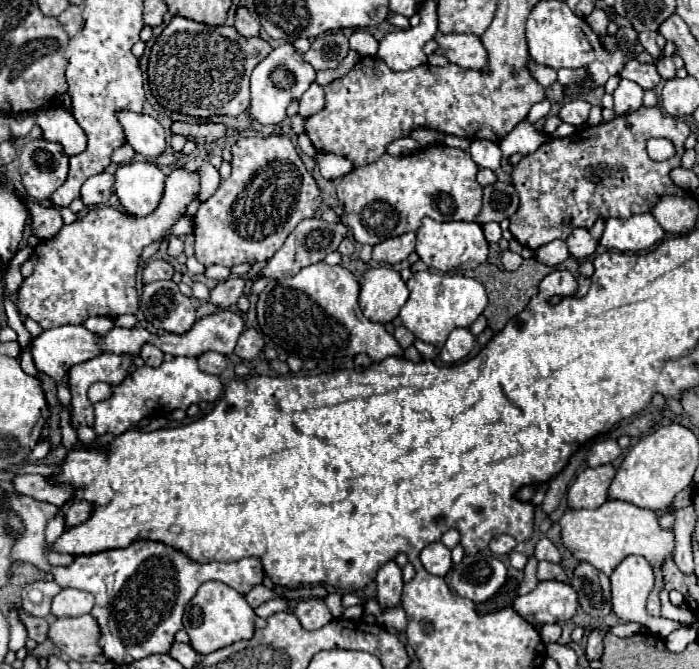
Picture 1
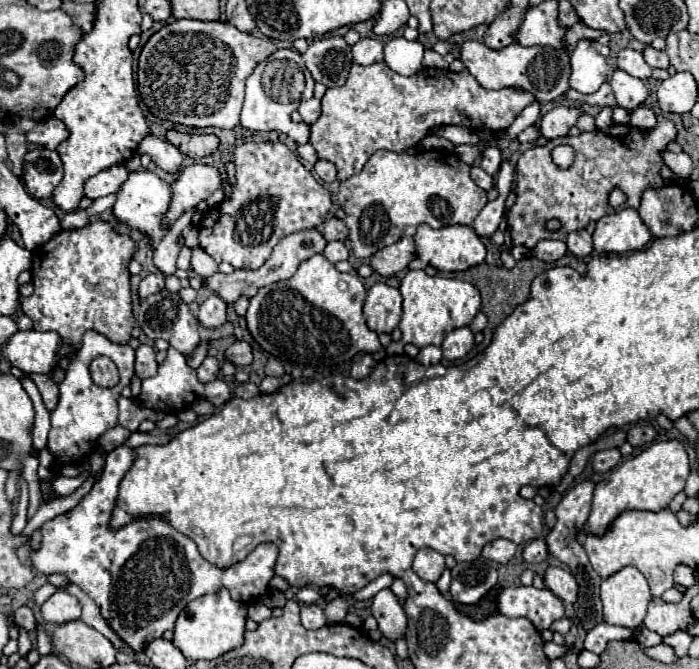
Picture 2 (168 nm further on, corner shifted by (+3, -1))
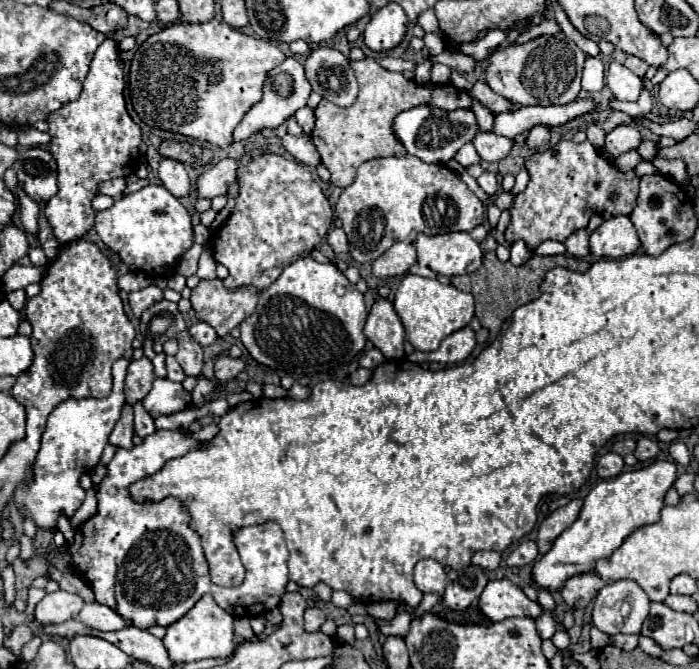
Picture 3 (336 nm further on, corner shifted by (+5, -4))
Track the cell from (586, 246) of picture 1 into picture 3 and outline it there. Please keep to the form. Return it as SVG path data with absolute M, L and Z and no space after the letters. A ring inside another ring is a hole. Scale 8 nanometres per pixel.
M576 230L574 234L570 234L564 242L566 246L566 252L570 256L576 256L576 258L584 258L588 252L590 252L590 246L588 246L588 230Z

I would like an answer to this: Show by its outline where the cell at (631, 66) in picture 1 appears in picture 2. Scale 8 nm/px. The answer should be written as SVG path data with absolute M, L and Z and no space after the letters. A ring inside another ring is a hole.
M622 49L618 53L618 67L622 71L626 71L628 75L632 75L636 79L642 79L642 81L646 81L646 79L652 77L650 65L644 61L642 53L638 53L634 49Z

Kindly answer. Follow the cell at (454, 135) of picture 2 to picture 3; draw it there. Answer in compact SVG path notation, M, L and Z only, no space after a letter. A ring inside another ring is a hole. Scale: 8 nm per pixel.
M480 132L474 140L474 148L486 162L498 162L512 150L512 140L496 136L492 132Z

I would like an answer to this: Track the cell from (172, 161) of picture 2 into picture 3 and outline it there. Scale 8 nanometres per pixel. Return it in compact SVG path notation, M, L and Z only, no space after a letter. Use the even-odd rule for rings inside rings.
M164 158L160 162L160 168L158 168L158 178L162 180L164 188L170 190L176 198L190 196L190 192L192 192L192 184L190 184L186 166L182 162Z

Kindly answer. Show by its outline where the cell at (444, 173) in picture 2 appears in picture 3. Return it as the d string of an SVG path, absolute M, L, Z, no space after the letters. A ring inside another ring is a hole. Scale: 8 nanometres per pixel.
M410 154L360 164L356 180L342 190L334 210L344 224L350 256L356 264L374 262L394 242L414 242L420 232L426 236L454 230L470 232L484 222L482 202L448 166L426 164Z

